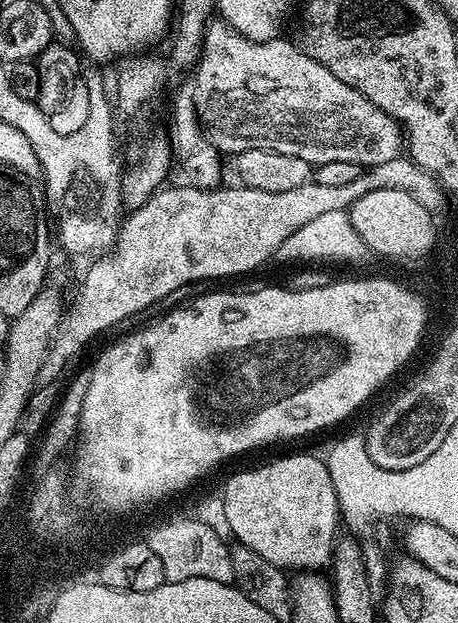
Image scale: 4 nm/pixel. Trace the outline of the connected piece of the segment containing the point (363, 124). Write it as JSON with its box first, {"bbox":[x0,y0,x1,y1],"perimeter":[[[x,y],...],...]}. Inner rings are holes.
{"bbox":[192,21,404,169],"perimeter":[[[212,21],[206,27],[202,55],[192,80],[196,87],[195,109],[199,125],[212,146],[230,157],[237,157],[248,149],[268,149],[300,157],[311,165],[348,161],[365,169],[384,165],[384,161],[392,161],[403,154],[404,132],[396,120],[372,105],[356,87],[344,85],[336,73],[328,73],[324,65],[312,61],[297,42],[290,40],[289,43],[285,37],[257,43],[227,27],[225,22]]]}

